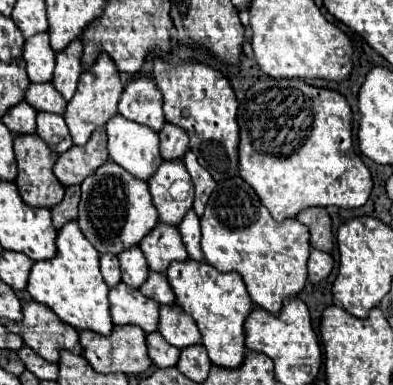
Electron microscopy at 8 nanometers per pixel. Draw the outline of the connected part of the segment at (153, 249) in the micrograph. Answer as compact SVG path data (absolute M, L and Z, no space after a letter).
M162 222L140 242L140 250L144 258L148 260L148 268L160 274L168 270L170 262L188 260L178 228L162 224Z

